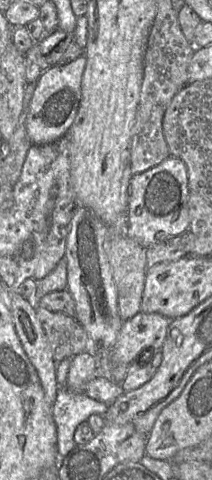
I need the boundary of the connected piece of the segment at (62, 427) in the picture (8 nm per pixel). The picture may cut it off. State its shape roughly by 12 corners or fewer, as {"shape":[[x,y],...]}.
{"shape":[[59,387],[52,406],[59,456],[76,446],[74,433],[106,403]]}

